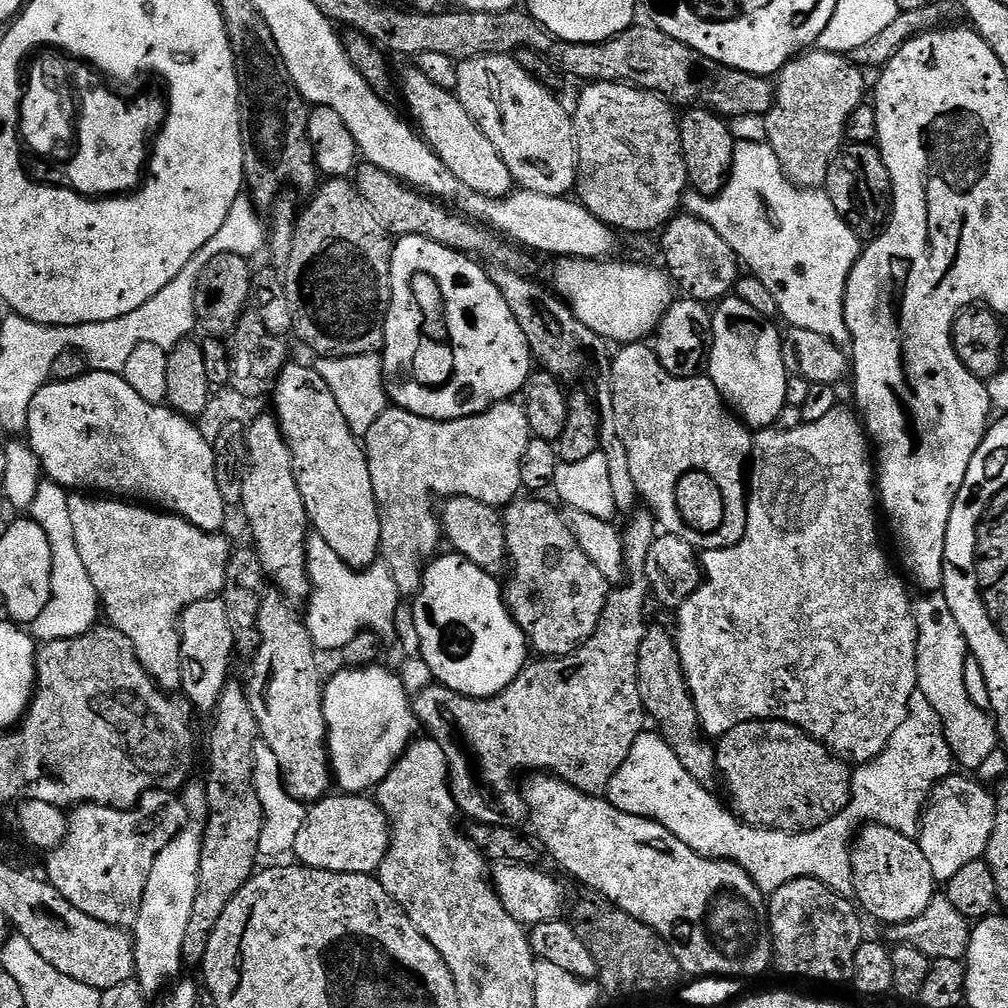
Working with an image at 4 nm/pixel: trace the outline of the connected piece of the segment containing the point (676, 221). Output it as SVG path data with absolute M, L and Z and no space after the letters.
M677 214L665 224L658 236L658 256L664 259L663 271L673 285L679 291L681 288L687 299L698 300L705 306L725 299L735 289L742 272L742 265L726 238L722 238L714 226L691 214Z

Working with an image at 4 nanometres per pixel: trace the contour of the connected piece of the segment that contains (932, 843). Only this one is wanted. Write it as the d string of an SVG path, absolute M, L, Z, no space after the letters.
M953 774L939 780L922 813L918 843L930 862L936 882L947 882L970 862L981 859L988 851L990 834L994 830L996 801L976 780Z

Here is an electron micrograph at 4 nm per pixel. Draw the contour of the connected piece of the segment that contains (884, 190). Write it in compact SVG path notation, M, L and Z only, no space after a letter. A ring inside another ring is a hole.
M849 144L830 162L828 177L824 183L834 210L854 230L861 241L868 242L884 231L892 206L892 179L880 157L879 147L871 144Z

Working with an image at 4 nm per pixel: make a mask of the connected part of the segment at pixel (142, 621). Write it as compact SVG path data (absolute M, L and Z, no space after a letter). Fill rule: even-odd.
M72 494L68 497L69 508L70 508L70 523L74 526L74 542L78 542L78 555L82 558L83 565L86 566L86 574L90 574L90 582L94 582L94 590L100 596L100 603L102 605L103 615L106 617L108 615L107 623L111 625L111 627L116 628L122 634L126 636L130 640L130 646L134 648L136 651L136 657L138 658L138 662L142 664L145 670L148 672L148 675L152 677L153 680L156 681L157 684L160 685L161 688L165 690L174 690L180 688L180 615L184 613L186 610L186 606L190 606L194 602L202 602L206 598L210 598L211 596L215 596L217 594L223 593L224 590L224 579L226 578L226 566L228 565L228 557L230 555L230 547L228 548L228 544L223 540L223 535L213 534L211 532L203 532L202 530L198 530L194 525L186 522L181 516L174 516L171 512L166 512L163 510L157 510L151 506L141 506L136 502L125 502L120 498L97 498L92 494Z

